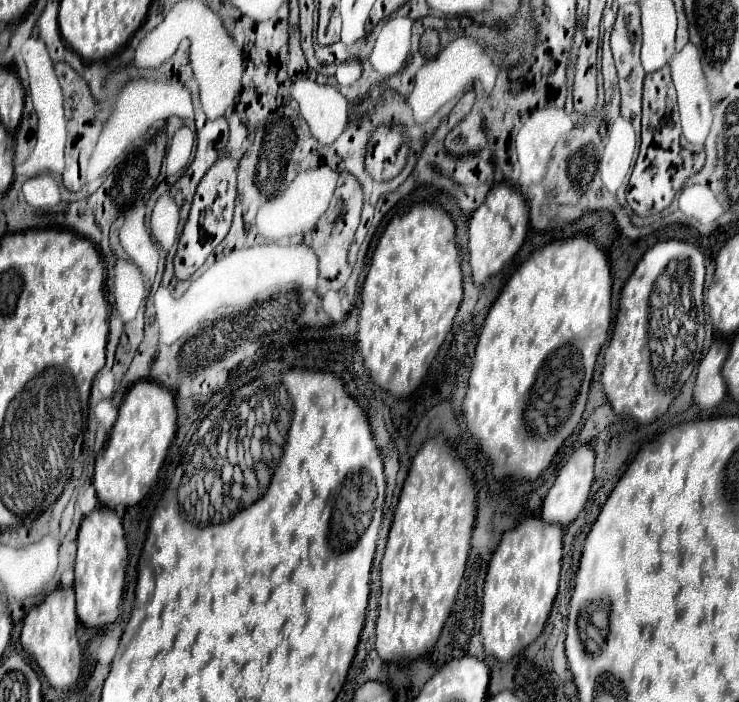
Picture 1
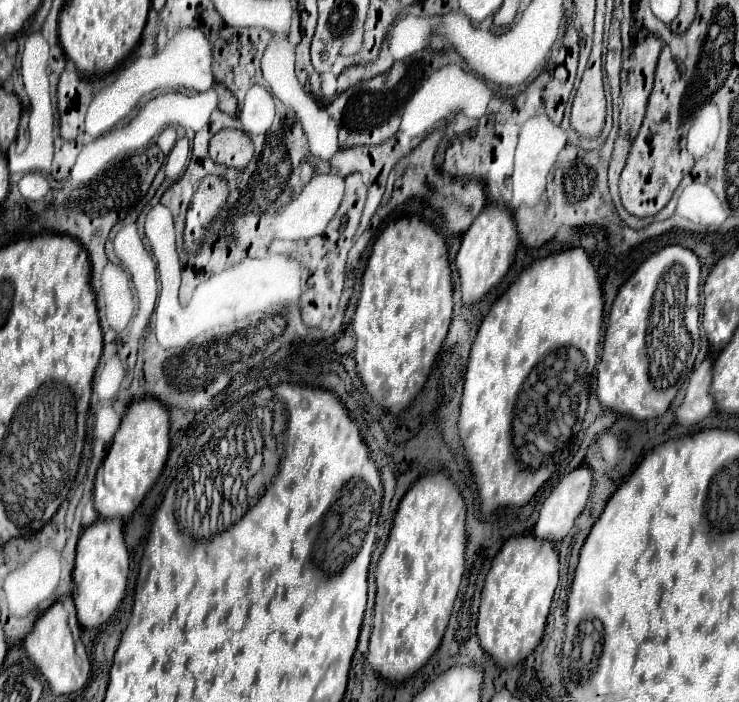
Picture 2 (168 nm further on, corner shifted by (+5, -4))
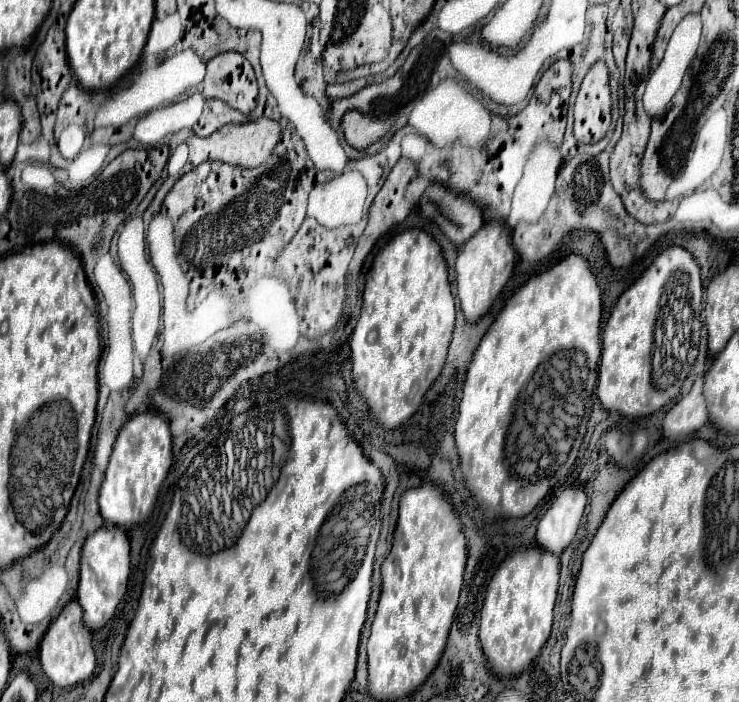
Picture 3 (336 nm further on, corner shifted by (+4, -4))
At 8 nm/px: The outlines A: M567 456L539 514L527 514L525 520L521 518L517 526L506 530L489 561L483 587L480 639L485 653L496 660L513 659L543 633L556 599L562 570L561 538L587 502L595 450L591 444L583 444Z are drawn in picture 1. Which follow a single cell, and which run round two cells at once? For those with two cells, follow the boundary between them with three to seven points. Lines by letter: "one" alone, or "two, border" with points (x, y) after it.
A: two, border (538, 516), (553, 524), (562, 524), (565, 527)

